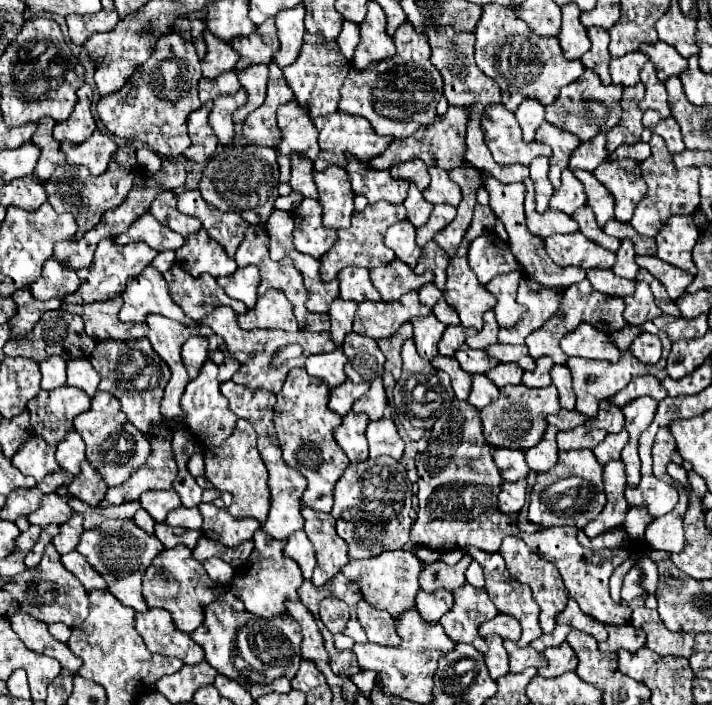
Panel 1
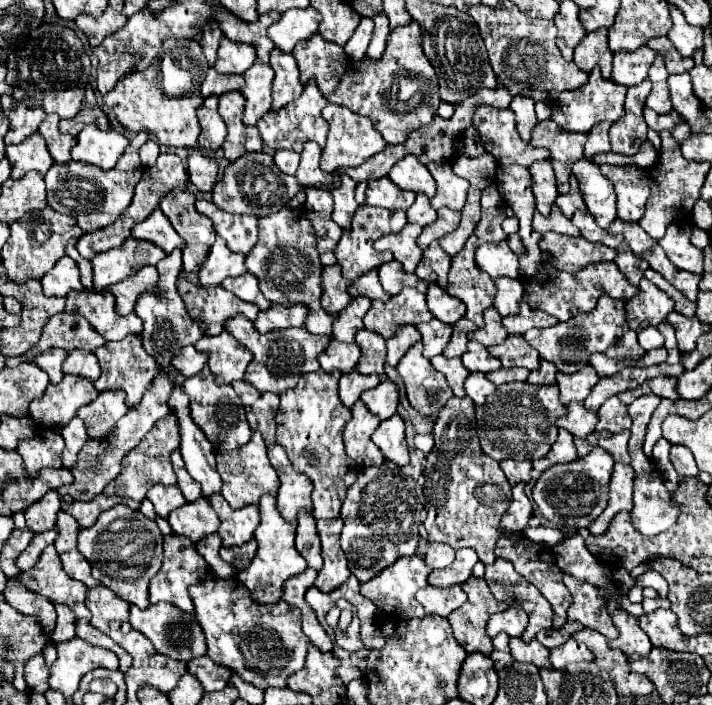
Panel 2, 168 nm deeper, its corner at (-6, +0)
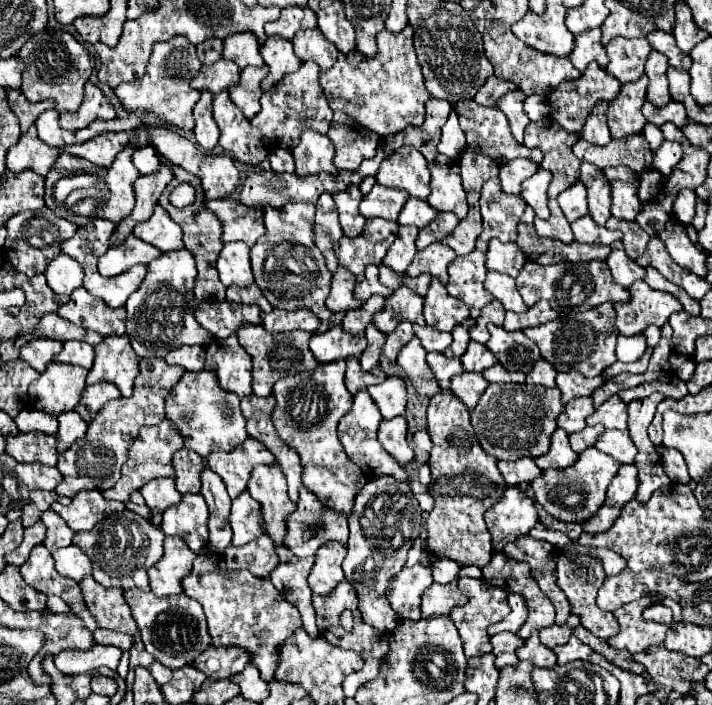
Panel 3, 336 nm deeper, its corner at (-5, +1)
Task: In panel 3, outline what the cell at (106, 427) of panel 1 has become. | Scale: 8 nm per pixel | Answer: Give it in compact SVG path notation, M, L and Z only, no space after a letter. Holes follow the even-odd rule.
M110 382L94 384L94 386L88 386L88 388L86 388L86 394L82 396L80 404L78 404L74 410L80 414L80 418L82 418L84 422L92 422L94 414L98 414L98 410L100 410L106 402L116 400L116 398L120 398L120 390L118 390L114 384L110 384Z

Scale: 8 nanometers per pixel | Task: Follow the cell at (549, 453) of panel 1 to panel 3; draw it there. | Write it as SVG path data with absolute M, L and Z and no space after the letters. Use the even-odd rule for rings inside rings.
M556 430L552 434L552 446L548 450L548 454L538 456L534 462L540 470L548 470L548 468L566 468L572 466L578 460L578 454L570 448L568 444L568 434L564 430Z

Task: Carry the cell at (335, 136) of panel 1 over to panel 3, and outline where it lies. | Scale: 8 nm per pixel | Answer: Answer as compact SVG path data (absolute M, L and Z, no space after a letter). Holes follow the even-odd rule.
M332 124L328 138L334 144L334 166L338 170L358 170L360 162L372 158L380 144L380 136L358 124Z

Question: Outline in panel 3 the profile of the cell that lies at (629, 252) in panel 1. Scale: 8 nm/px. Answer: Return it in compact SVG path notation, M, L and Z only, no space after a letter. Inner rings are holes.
M614 242L612 244L612 252L606 258L606 264L612 270L614 282L618 282L624 288L630 288L636 280L642 280L644 274L646 274L646 270L642 266L638 266L632 258L626 256L622 242Z

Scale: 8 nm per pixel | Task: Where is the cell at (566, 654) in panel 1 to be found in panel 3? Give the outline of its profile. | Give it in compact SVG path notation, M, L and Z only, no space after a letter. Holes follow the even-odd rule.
M572 636L566 644L554 648L554 654L558 656L558 664L568 664L568 662L580 658L580 660L590 660L590 662L602 666L602 668L610 666L610 662L608 662L602 654L598 654L598 652L594 652L590 646L582 644L576 636Z

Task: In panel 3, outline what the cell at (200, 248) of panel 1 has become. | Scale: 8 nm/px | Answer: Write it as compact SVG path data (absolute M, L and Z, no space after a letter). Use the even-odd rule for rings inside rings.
M230 242L224 244L216 270L220 274L220 282L226 286L248 286L254 282L250 270L250 248L244 242Z

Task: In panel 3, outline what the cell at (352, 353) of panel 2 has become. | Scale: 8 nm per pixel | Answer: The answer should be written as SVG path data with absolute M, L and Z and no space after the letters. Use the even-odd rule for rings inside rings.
M334 326L322 334L314 334L310 340L310 350L320 364L334 362L338 358L358 358L366 348L364 336L350 336L342 326Z

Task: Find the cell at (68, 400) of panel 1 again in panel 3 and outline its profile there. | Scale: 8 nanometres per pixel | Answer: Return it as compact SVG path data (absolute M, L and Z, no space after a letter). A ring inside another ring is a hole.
M50 362L46 372L30 384L30 404L52 416L74 410L86 390L86 374L86 368Z

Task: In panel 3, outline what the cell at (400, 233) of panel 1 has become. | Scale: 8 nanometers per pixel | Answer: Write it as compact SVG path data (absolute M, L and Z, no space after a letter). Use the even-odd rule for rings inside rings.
M400 226L398 236L392 242L392 246L384 258L384 264L390 266L392 270L396 270L398 274L404 274L416 254L416 246L414 246L416 234L418 234L416 226Z

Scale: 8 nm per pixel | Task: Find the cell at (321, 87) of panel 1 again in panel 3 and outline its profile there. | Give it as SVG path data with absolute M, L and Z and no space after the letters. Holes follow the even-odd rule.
M300 30L294 40L294 54L300 58L300 62L316 62L322 70L330 70L330 66L334 66L334 62L338 60L338 48L326 40L322 36L322 32L316 30Z

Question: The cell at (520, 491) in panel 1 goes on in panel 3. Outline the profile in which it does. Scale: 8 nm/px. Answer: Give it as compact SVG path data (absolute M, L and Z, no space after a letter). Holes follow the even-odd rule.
M512 486L506 488L504 498L484 514L484 520L492 534L494 550L500 552L504 544L528 534L538 522L538 514L532 498L528 498L520 488Z

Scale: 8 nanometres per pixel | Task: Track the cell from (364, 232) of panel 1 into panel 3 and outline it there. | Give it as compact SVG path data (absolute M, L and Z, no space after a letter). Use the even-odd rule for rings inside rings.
M382 218L366 220L366 226L358 238L342 236L334 244L336 258L340 266L348 268L356 280L364 278L364 268L368 264L382 264L390 242L396 238L398 222L386 222Z

